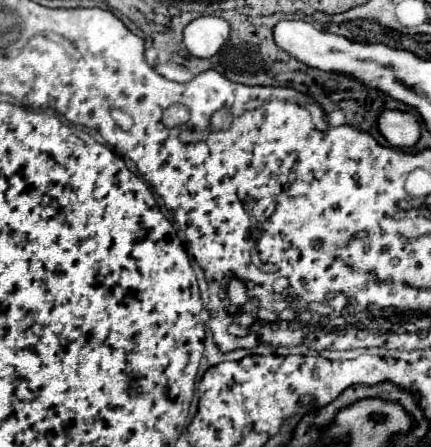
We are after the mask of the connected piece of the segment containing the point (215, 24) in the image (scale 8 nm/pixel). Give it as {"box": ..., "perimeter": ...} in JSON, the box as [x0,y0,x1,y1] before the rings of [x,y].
{"box":[183,16,229,58],"perimeter":[[[199,16],[183,30],[183,44],[195,58],[211,58],[229,40],[229,24],[219,16]]]}

